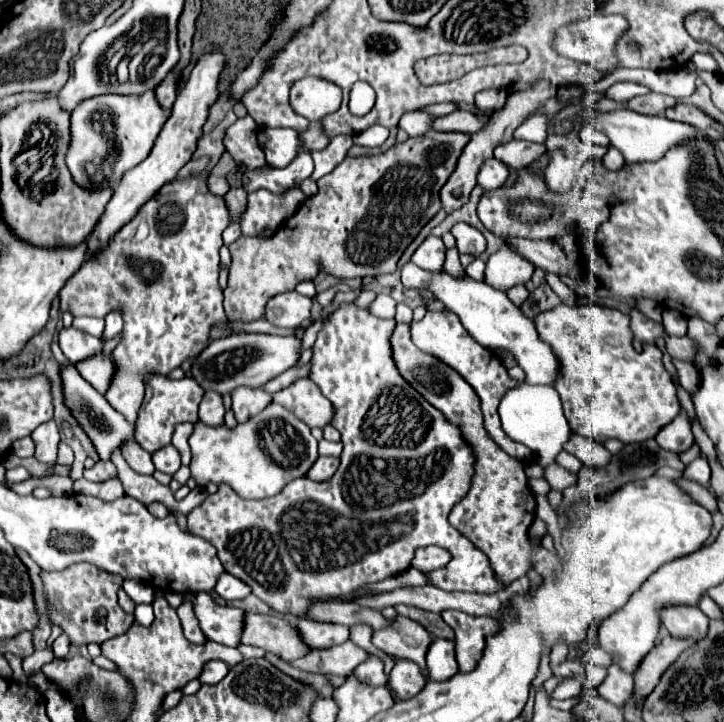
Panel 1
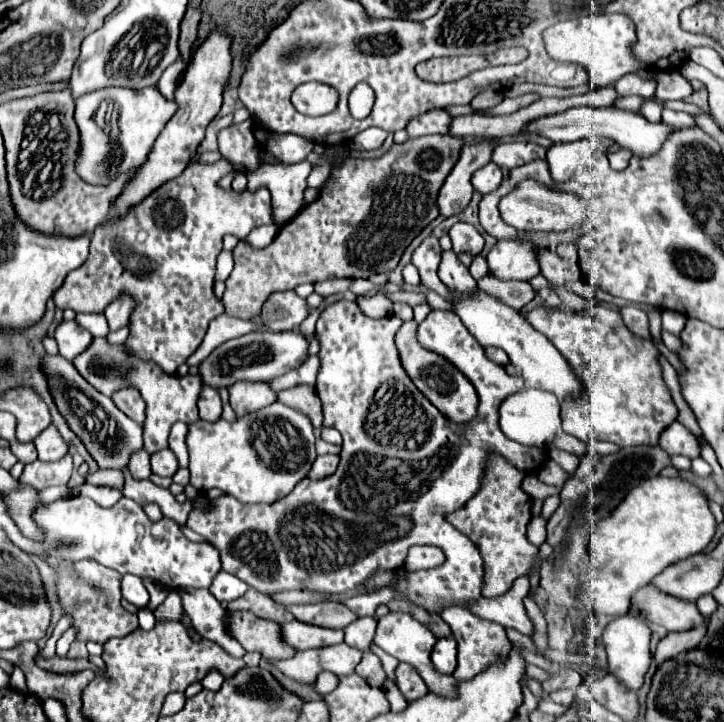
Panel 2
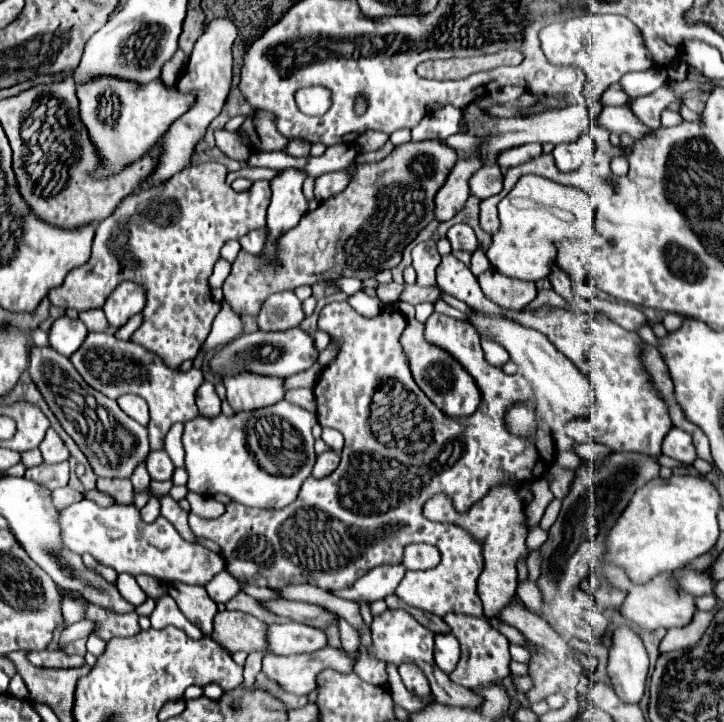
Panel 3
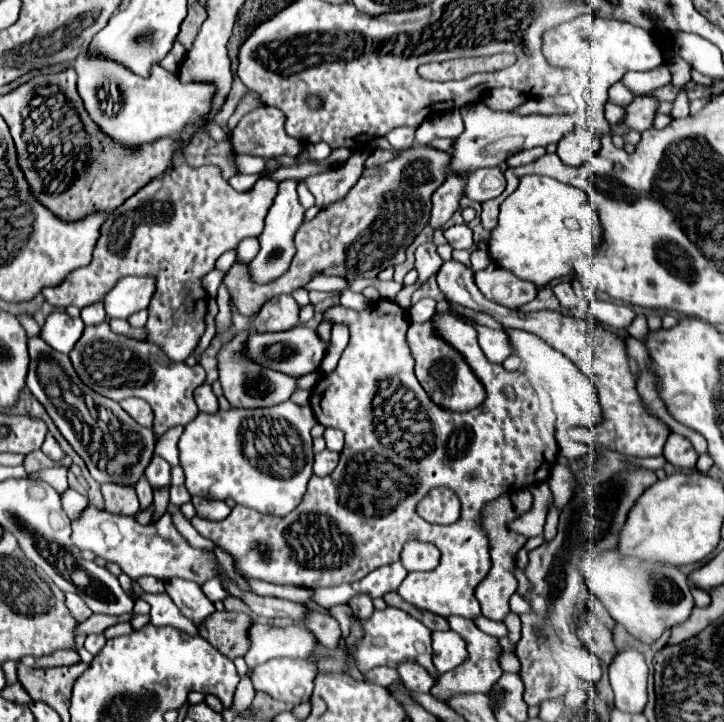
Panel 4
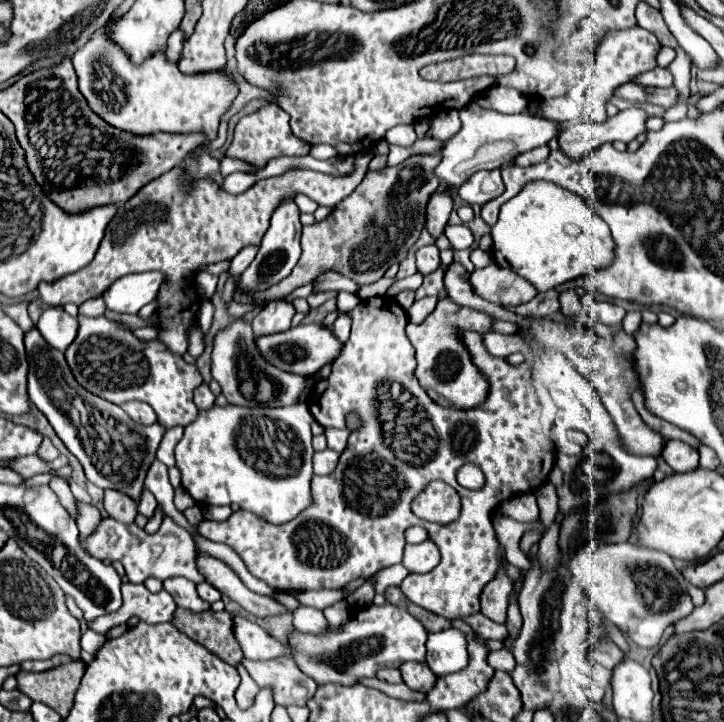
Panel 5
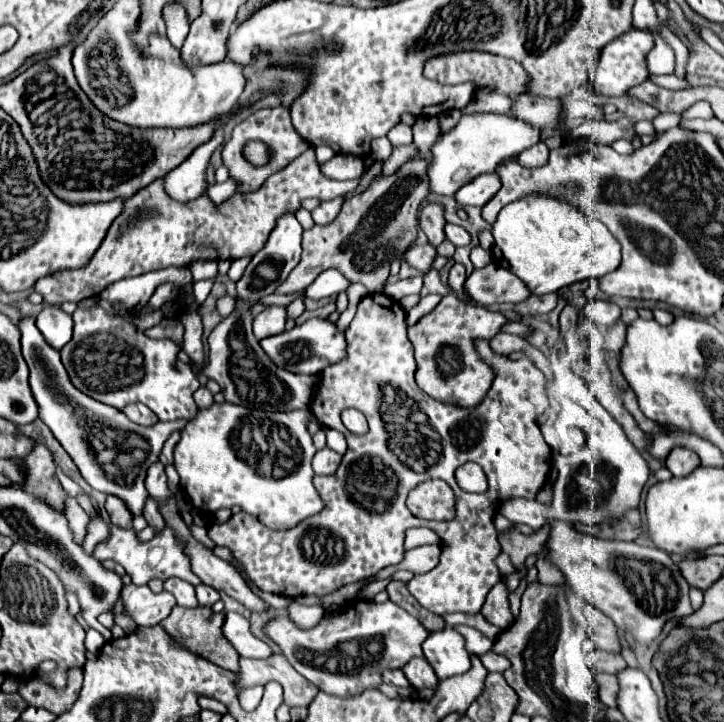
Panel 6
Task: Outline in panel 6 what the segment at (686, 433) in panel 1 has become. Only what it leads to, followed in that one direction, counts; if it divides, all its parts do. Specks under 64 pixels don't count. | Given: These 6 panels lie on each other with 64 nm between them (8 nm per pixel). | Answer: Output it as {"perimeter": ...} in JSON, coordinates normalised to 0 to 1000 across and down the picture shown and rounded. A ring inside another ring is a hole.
{"perimeter":[[[931,620],[931,626],[925,626],[925,632],[920,632],[920,648],[931,659],[948,659],[964,645],[967,645],[964,629],[953,626],[950,620]]]}

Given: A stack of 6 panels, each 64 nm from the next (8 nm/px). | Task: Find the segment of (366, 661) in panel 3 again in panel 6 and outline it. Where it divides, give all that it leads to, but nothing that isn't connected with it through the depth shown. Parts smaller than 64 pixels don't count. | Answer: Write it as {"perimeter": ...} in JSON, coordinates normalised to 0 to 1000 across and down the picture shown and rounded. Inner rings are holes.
{"perimeter":[[[533,928],[533,931],[528,931],[528,942],[536,947],[544,947],[544,950],[566,950],[564,942],[558,939],[555,928]]]}

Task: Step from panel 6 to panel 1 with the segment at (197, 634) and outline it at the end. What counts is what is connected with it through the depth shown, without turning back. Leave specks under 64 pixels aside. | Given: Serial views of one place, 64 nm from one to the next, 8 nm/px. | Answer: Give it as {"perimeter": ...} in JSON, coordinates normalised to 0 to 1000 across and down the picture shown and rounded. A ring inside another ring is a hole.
{"perimeter":[[[340,850],[337,859],[337,892],[359,895],[367,903],[376,903],[392,914],[409,914],[412,909],[423,909],[431,898],[423,898],[417,886],[412,886],[412,875],[406,875],[406,864],[387,853],[365,853],[365,850]]]}

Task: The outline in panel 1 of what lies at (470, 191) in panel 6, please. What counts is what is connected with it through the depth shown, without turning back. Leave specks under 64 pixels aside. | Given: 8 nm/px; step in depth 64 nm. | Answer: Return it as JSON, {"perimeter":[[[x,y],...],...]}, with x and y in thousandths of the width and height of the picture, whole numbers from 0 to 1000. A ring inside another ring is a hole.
{"perimeter":[[[677,219],[671,222],[671,227],[666,227],[666,235],[660,238],[660,255],[669,263],[685,263],[699,255],[702,244],[704,244],[704,235],[699,233],[699,227],[685,219]]]}

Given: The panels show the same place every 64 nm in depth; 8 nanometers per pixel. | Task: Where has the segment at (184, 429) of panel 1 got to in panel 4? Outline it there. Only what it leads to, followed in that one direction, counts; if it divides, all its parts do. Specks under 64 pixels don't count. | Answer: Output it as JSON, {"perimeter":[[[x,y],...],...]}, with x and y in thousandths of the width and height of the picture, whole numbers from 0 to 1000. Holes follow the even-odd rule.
{"perimeter":[[[240,590],[240,593],[235,593],[235,596],[218,609],[215,623],[213,623],[213,629],[229,634],[229,640],[235,640],[238,647],[249,643],[249,637],[246,637],[246,609],[249,609],[251,598],[254,598],[251,590]]]}

